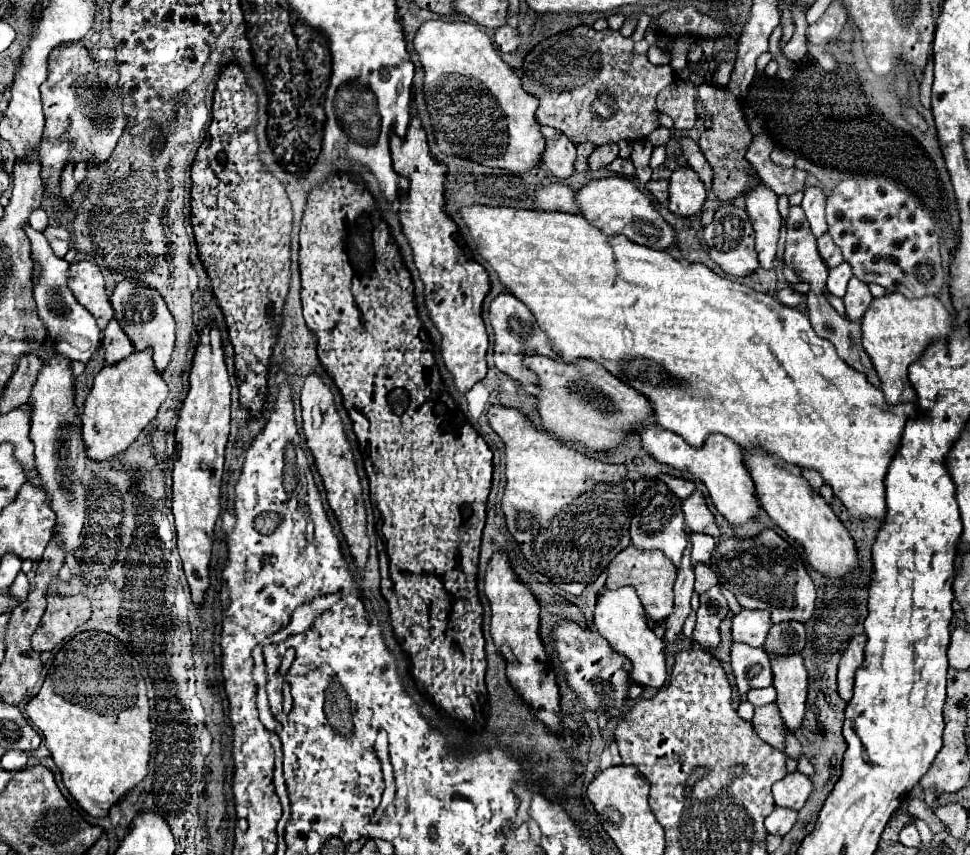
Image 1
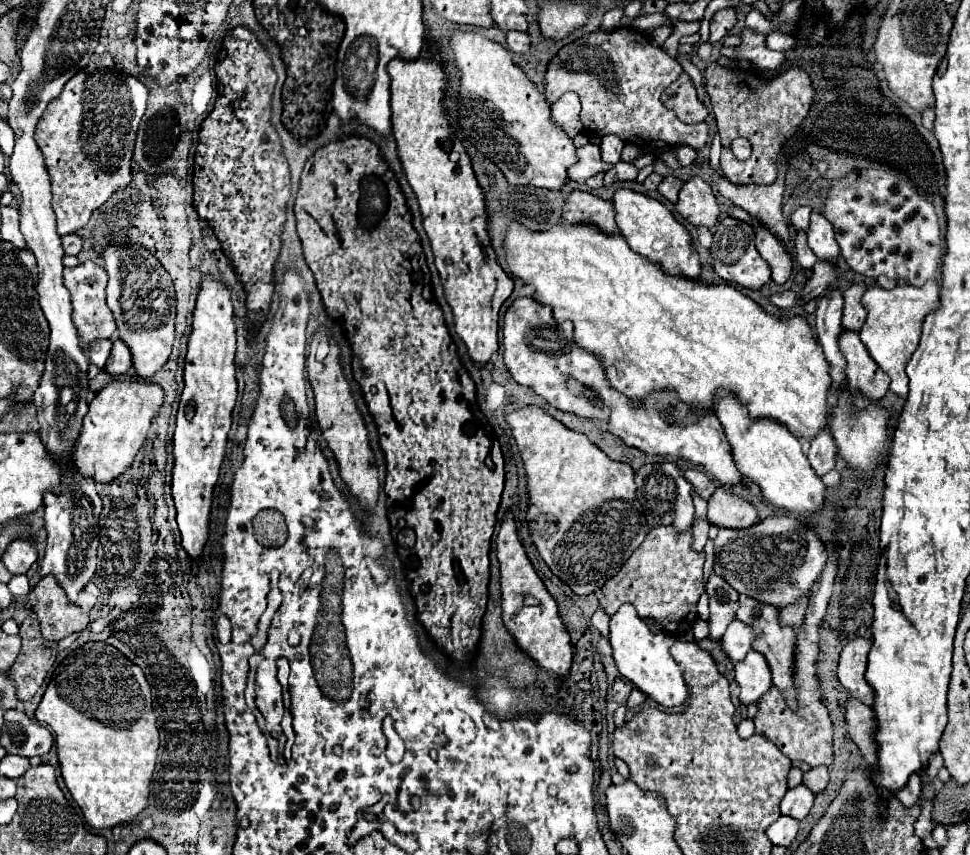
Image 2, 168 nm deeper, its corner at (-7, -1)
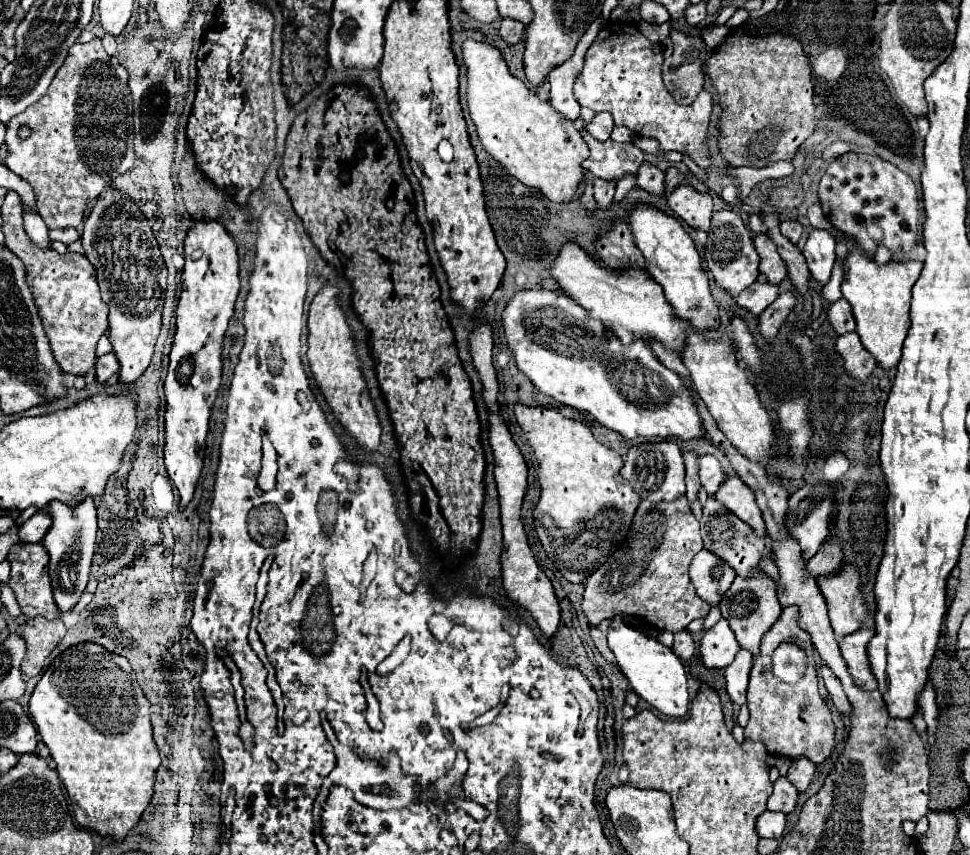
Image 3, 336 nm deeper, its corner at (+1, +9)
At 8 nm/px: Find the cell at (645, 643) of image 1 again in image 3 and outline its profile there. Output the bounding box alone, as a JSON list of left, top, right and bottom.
[607,615,689,717]

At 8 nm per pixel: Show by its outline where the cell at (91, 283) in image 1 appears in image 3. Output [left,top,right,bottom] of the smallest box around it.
[1,191,107,375]

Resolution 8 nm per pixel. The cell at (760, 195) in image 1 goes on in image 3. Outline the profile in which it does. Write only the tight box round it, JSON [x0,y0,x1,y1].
[755,233,787,285]

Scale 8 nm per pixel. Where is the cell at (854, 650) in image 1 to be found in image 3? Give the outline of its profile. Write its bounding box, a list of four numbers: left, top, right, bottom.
[839,629,877,691]

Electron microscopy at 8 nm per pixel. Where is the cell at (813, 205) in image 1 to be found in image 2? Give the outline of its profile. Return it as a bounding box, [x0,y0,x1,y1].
[809,211,839,263]

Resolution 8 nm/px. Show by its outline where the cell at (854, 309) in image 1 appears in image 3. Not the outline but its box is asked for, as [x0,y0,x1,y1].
[827,297,855,335]

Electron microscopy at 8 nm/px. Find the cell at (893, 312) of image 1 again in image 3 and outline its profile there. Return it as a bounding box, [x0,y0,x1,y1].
[841,249,923,371]

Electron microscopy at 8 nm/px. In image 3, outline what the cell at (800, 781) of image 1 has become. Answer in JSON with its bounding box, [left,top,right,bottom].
[767,777,799,815]

